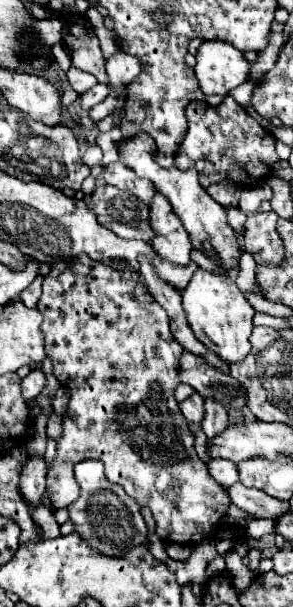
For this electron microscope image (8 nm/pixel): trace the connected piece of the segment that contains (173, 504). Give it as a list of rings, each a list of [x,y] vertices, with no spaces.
[[[75,255],[71,261],[57,261],[51,265],[51,271],[43,277],[43,295],[41,301],[37,303],[37,309],[43,313],[45,321],[41,325],[41,331],[45,333],[45,353],[53,359],[53,375],[57,377],[57,381],[71,393],[71,409],[65,413],[65,421],[63,421],[63,433],[57,439],[57,457],[53,461],[53,465],[49,465],[47,469],[47,495],[49,499],[53,499],[53,509],[65,509],[69,507],[69,475],[73,473],[73,465],[83,461],[83,459],[101,459],[105,463],[105,473],[107,479],[111,483],[119,483],[129,495],[133,495],[141,505],[149,507],[157,527],[155,533],[157,537],[161,537],[165,543],[179,543],[179,545],[195,545],[199,541],[203,541],[205,537],[209,537],[213,529],[217,525],[223,525],[224,530],[232,530],[235,526],[246,528],[246,519],[254,519],[252,515],[247,515],[241,509],[235,509],[233,503],[227,499],[225,491],[213,483],[213,477],[209,475],[207,465],[197,457],[195,453],[195,435],[191,433],[185,417],[181,415],[179,403],[175,401],[175,387],[181,383],[179,377],[179,359],[183,355],[183,347],[181,343],[177,343],[177,339],[173,339],[171,329],[169,329],[169,317],[165,313],[165,309],[149,295],[149,291],[145,289],[145,285],[137,285],[131,281],[125,281],[115,269],[105,267],[103,263],[97,263],[93,259],[89,259],[89,255]]]

